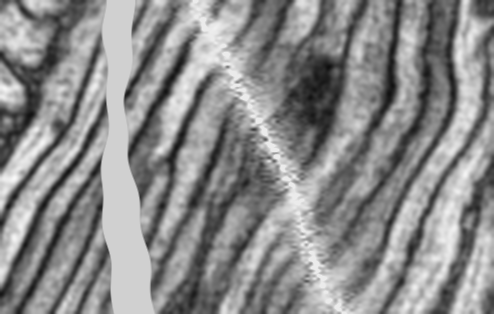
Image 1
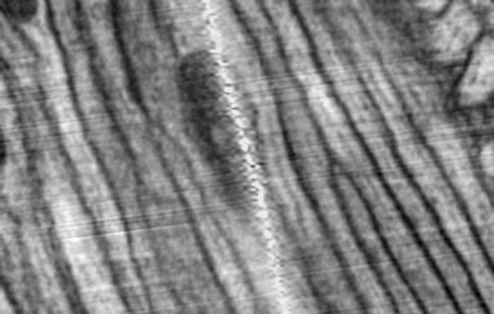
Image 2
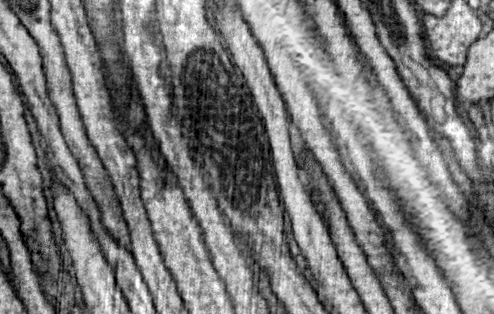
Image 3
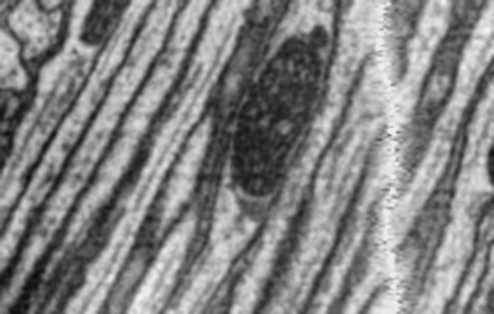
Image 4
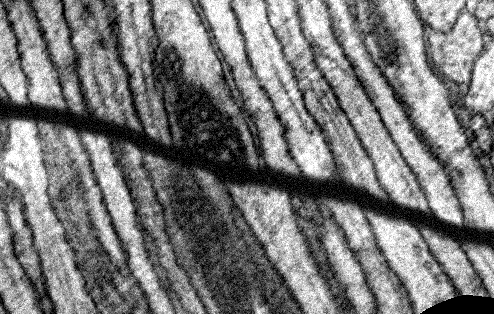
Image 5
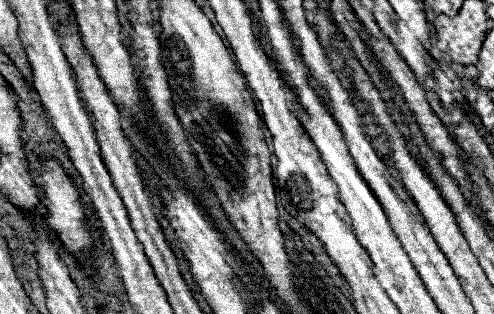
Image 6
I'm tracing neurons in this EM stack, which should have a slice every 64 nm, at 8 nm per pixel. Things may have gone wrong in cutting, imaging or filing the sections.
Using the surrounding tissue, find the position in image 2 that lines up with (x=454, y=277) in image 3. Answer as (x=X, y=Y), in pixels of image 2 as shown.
(x=444, y=267)

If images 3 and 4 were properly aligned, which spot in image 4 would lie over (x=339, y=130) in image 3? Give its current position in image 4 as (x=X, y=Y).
(x=161, y=117)

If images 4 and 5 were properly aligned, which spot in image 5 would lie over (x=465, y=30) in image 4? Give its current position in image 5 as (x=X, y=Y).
(x=22, y=40)

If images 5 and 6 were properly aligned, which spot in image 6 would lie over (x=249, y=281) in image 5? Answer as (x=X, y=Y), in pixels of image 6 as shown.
(x=245, y=299)

